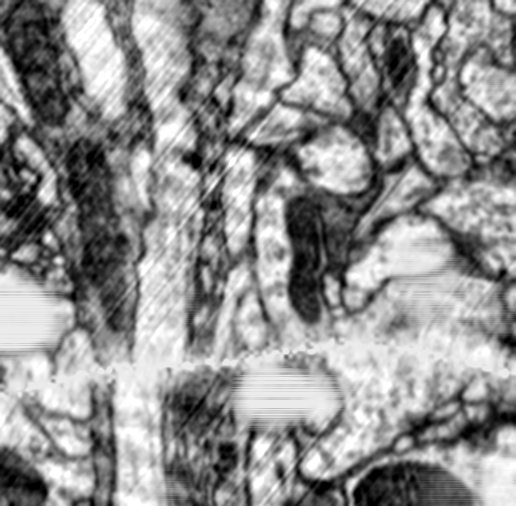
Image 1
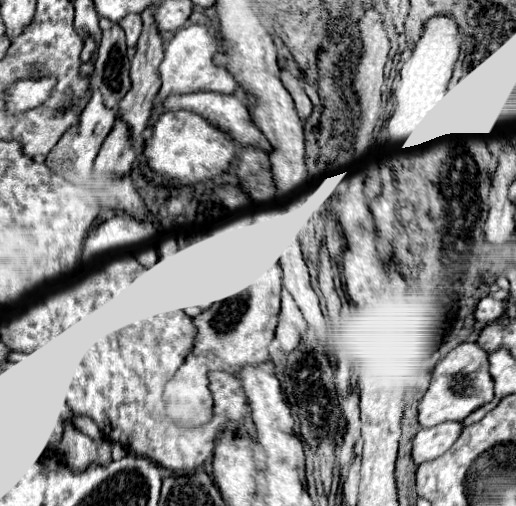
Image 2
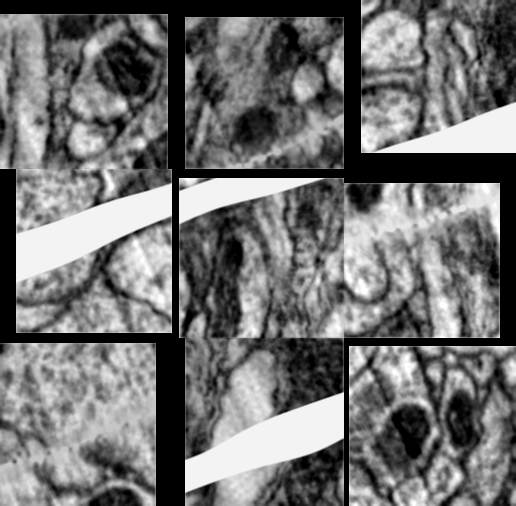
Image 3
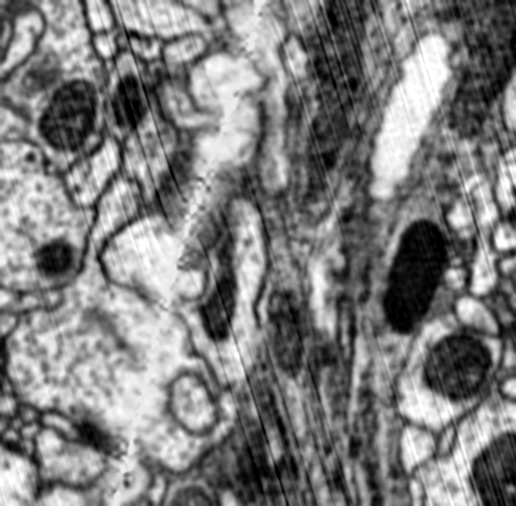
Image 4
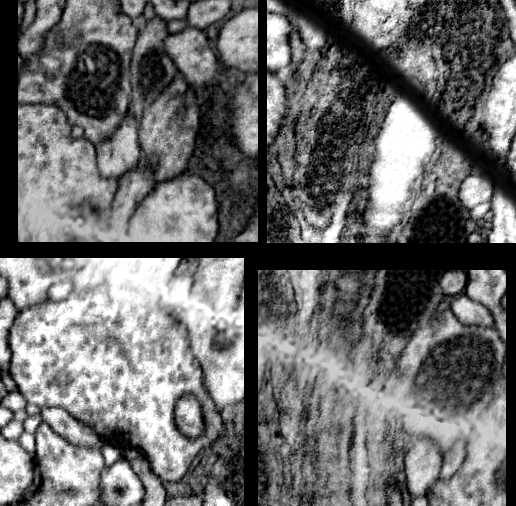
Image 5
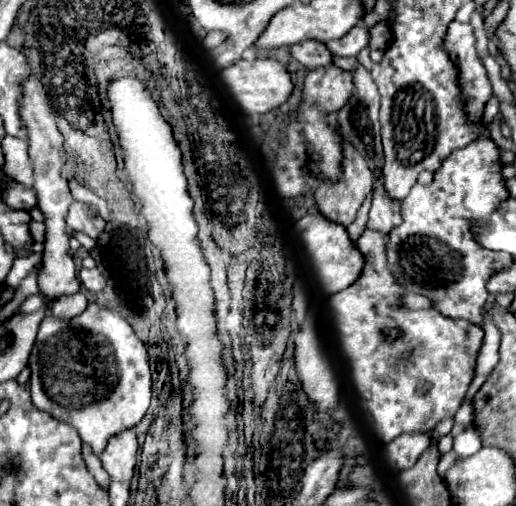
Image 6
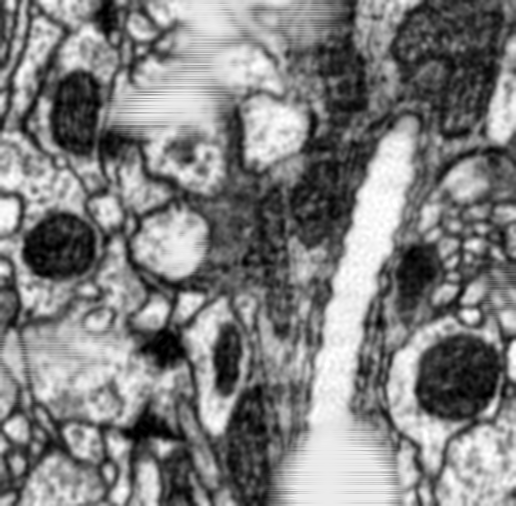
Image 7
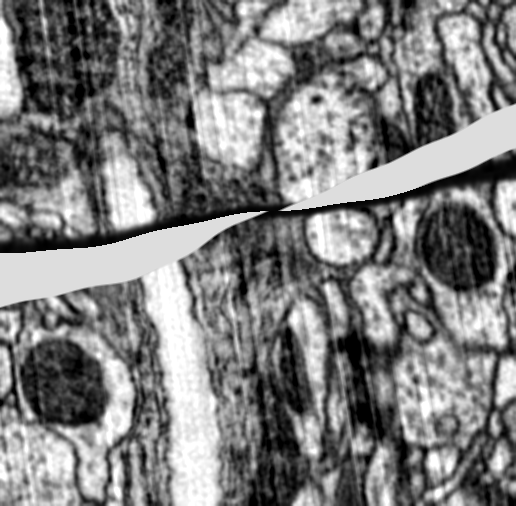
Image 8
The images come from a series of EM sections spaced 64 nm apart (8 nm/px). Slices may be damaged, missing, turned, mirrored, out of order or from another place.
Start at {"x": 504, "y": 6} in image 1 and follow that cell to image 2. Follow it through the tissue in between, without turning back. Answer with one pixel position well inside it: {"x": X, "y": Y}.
{"x": 16, "y": 13}

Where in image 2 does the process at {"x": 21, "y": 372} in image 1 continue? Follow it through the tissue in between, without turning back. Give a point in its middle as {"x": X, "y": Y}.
{"x": 514, "y": 377}

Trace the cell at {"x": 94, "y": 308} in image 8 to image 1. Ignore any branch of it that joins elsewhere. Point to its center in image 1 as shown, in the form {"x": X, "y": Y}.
{"x": 59, "y": 282}

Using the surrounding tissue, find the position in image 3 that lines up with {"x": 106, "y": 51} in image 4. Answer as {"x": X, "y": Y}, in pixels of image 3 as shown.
{"x": 439, "y": 372}

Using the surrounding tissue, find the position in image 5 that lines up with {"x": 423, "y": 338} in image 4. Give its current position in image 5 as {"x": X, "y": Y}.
{"x": 420, "y": 343}

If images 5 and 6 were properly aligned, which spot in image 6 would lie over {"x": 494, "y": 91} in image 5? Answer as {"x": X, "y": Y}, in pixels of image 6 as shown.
{"x": 27, "y": 75}

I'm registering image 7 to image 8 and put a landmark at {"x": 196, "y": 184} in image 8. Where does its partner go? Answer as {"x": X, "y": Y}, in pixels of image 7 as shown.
{"x": 316, "y": 179}

